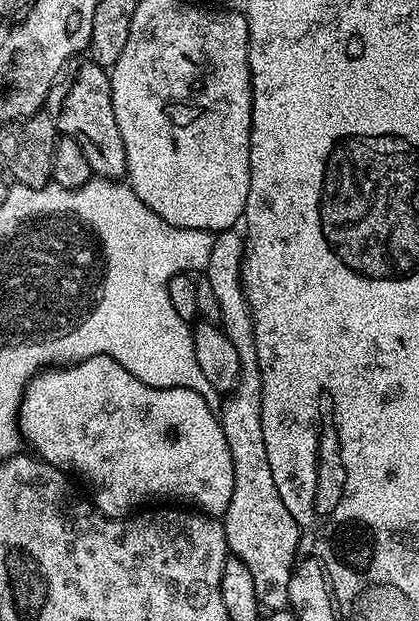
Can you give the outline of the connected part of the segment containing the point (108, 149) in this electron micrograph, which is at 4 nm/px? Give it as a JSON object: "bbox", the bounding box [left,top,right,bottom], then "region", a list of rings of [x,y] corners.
{"bbox":[44,57,126,181],"region":[[[75,57],[69,59],[58,71],[54,84],[46,98],[44,108],[47,115],[52,117],[59,136],[74,139],[76,145],[88,157],[88,165],[95,176],[118,181],[126,175],[126,154],[124,153],[124,141],[120,137],[120,129],[116,125],[116,113],[112,109],[112,97],[110,96],[109,74],[98,63],[93,63],[88,57]]]}

